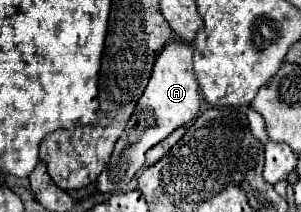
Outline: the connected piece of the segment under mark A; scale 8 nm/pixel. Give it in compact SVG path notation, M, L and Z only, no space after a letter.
M172 40L166 44L166 50L162 50L162 54L156 58L150 82L142 98L138 100L138 106L124 130L124 136L116 142L110 162L98 176L96 182L98 192L112 194L124 190L128 182L134 178L134 174L144 166L146 152L154 144L164 140L168 134L172 134L176 128L184 126L186 122L192 122L198 116L198 110L200 110L200 92L192 70L192 46L180 40Z

